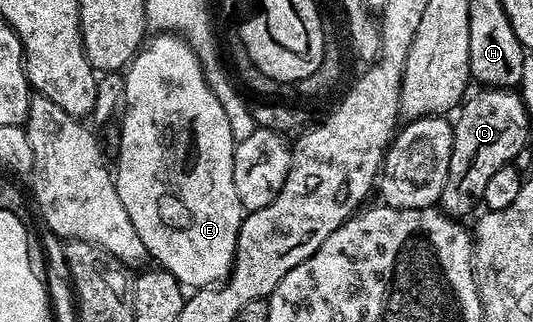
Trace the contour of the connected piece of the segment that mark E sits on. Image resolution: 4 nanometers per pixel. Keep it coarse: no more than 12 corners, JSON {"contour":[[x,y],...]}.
{"contour":[[184,37],[123,73],[115,180],[150,258],[224,282],[243,216]]}

